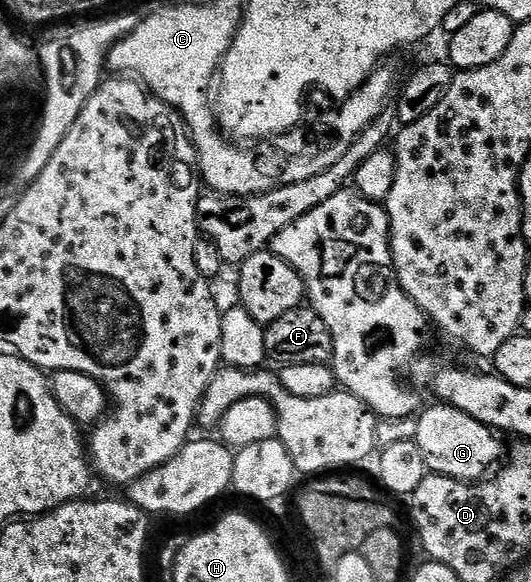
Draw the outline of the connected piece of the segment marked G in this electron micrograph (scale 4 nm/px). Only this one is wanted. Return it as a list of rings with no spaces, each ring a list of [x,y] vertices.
[[[435,402],[432,405],[432,408],[424,407],[418,413],[414,439],[421,454],[425,454],[428,473],[468,482],[484,479],[504,459],[505,444],[503,448],[502,442],[498,440],[500,437],[488,425],[477,422],[477,418],[450,404]]]

